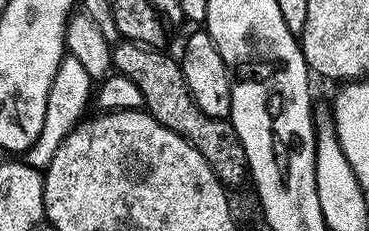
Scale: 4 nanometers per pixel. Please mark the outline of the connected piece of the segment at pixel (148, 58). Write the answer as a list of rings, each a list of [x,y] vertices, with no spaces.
[[[146,45],[132,46],[133,65],[125,69],[129,79],[137,83],[137,88],[143,96],[143,104],[146,112],[157,119],[169,131],[173,131],[191,144],[209,163],[209,167],[217,174],[224,186],[239,185],[246,182],[249,177],[247,168],[247,156],[241,147],[241,139],[237,139],[237,131],[230,120],[222,117],[210,117],[197,107],[197,103],[191,98],[191,92],[185,85],[185,75],[182,64],[175,61],[163,49],[153,49]]]

